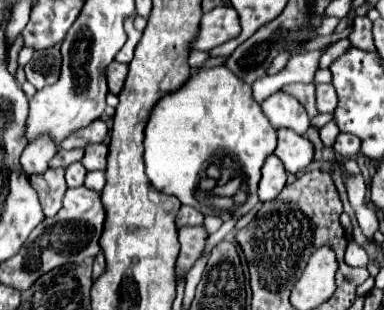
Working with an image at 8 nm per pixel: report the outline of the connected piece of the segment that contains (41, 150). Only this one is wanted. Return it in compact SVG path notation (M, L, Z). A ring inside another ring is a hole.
M42 133L34 141L30 141L20 157L22 167L32 175L32 173L42 173L48 169L48 161L56 155L58 143L52 139L52 135Z

